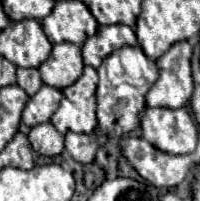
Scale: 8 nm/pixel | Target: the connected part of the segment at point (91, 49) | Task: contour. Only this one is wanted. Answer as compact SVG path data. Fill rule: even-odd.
M113 24L113 26L101 26L95 36L91 36L83 44L83 62L99 68L105 56L109 56L113 50L121 46L135 46L137 38L135 32L125 24Z

